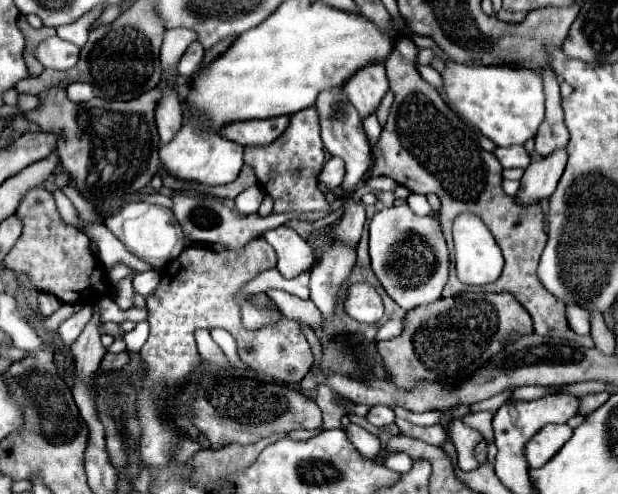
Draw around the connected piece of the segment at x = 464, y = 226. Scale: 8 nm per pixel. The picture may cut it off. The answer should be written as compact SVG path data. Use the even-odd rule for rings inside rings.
M461 212L453 222L453 242L455 242L455 272L465 284L489 284L497 280L503 269L503 256L493 240L491 232L485 228L483 220L471 212Z

